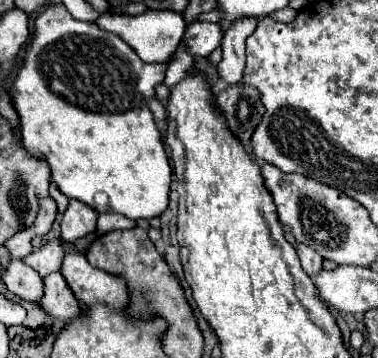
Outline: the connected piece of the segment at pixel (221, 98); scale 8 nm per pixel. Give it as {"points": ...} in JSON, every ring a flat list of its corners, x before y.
{"points":[[249,83,229,85,217,95,217,107,223,111,229,129,239,137,241,143,251,141,251,135,265,113,259,89]]}

